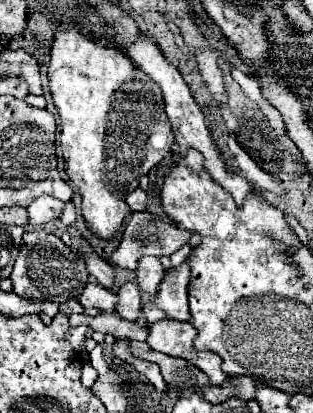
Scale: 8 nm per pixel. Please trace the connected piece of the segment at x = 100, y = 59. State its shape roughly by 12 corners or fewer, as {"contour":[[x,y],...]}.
{"contour":[[74,28],[50,46],[66,174],[112,238],[170,154],[158,84]]}

